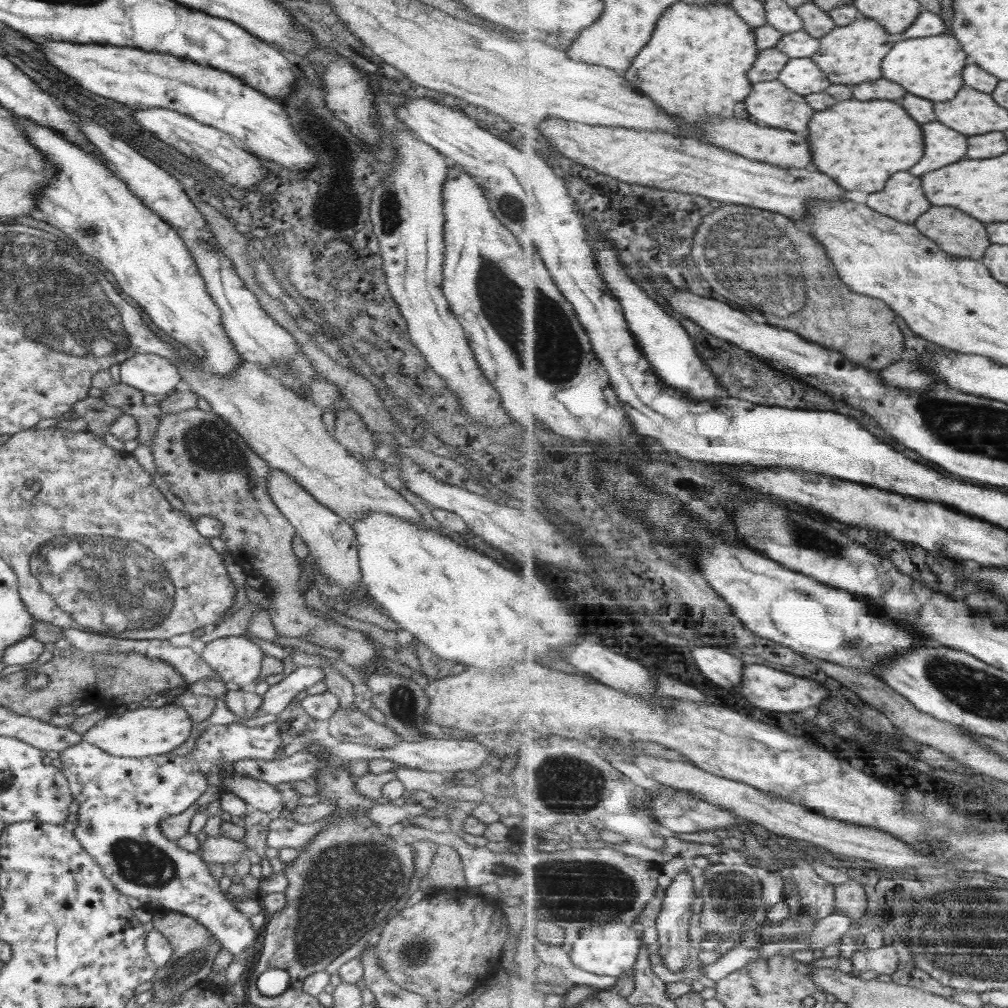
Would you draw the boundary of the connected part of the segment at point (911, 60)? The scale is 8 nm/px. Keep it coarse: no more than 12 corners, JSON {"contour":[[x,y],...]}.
{"contour":[[956,35],[907,38],[884,75],[937,103],[965,87],[969,53]]}

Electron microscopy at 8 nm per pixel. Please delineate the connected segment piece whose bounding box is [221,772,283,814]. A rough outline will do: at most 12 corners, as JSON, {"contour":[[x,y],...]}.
{"contour":[[224,772],[230,791],[269,814],[283,804],[274,785]]}

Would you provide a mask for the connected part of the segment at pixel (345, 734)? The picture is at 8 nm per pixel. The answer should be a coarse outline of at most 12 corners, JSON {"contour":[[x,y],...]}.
{"contour":[[359,708],[330,716],[328,731],[339,742],[391,748],[402,742],[385,724]]}

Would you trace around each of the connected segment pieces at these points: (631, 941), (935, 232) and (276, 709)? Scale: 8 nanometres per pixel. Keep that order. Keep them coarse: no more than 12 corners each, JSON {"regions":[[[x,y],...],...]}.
{"regions":[[[638,926],[582,930],[570,956],[588,972],[620,977],[644,944]],[[934,205],[916,226],[956,257],[983,261],[986,222]],[[297,666],[262,696],[260,715],[279,714],[302,690],[324,682],[317,666]]]}

